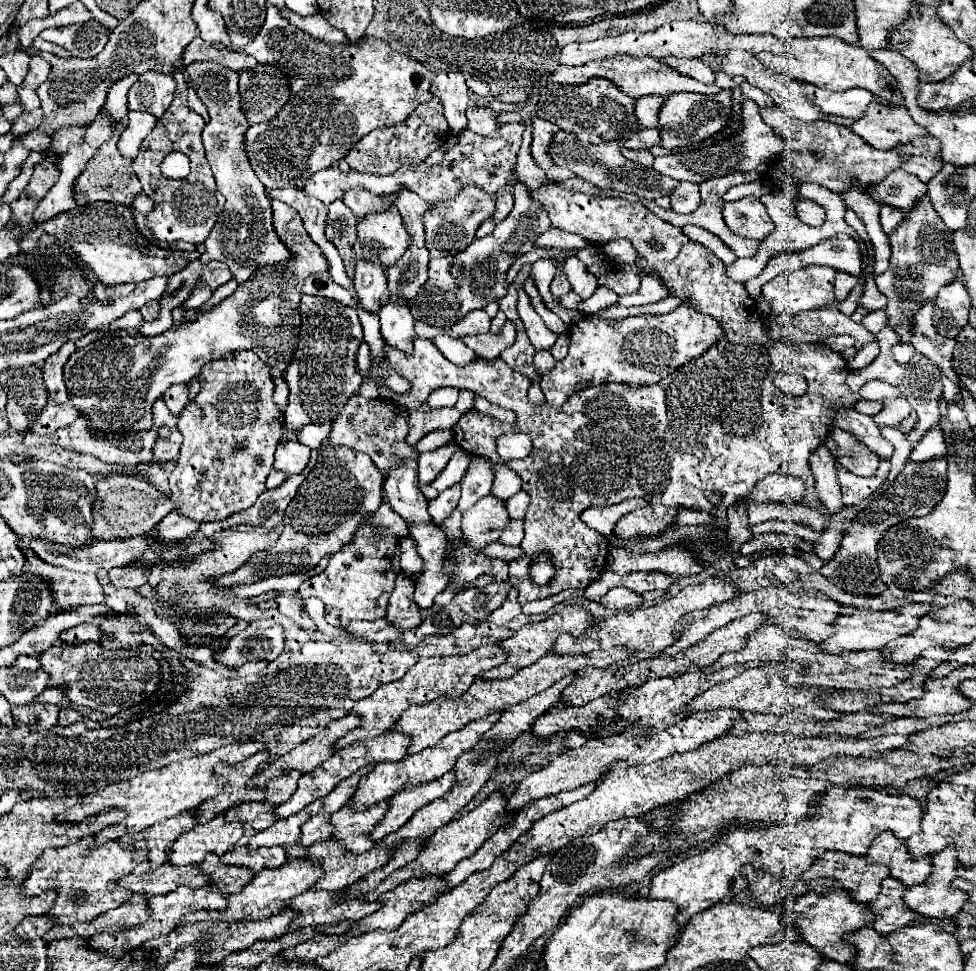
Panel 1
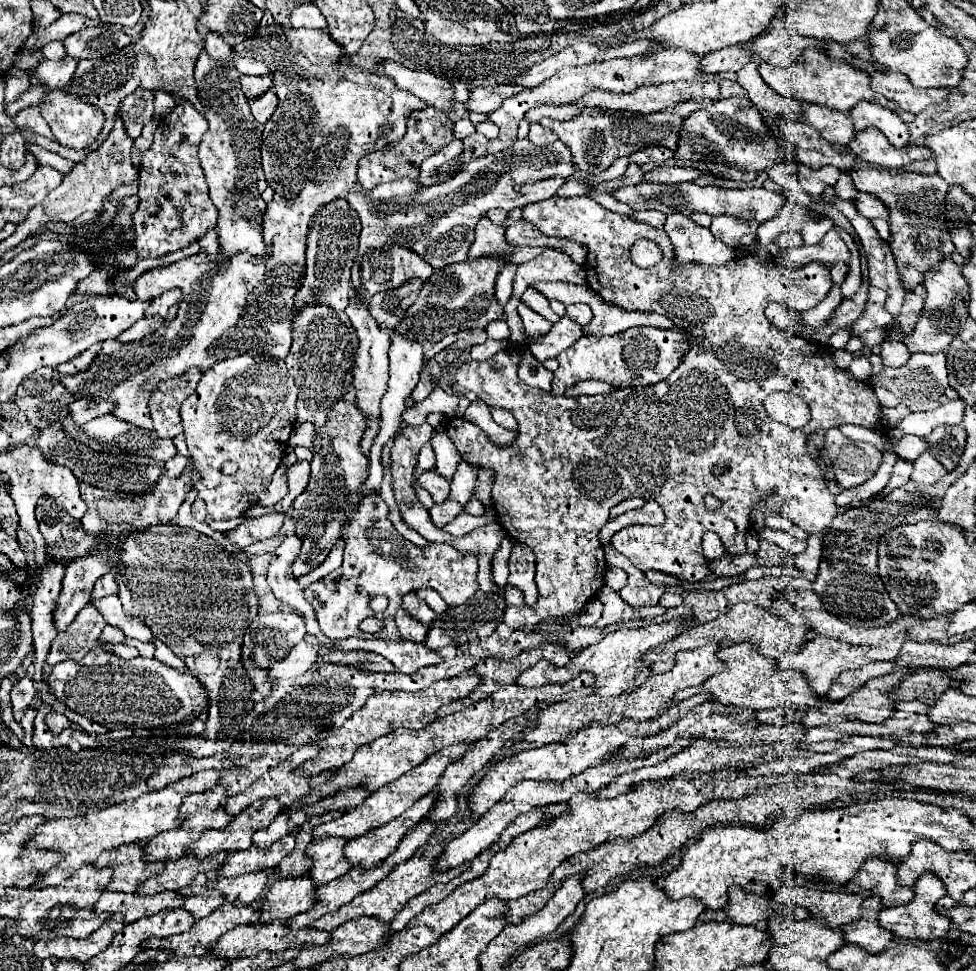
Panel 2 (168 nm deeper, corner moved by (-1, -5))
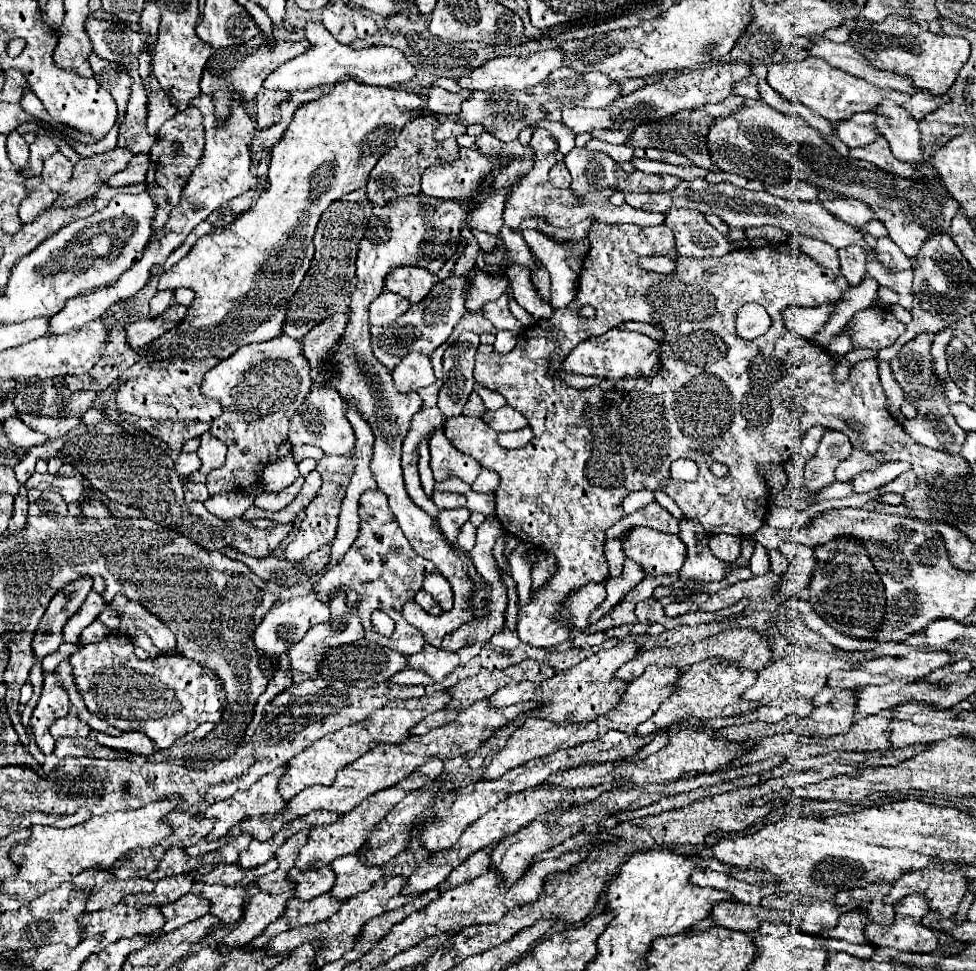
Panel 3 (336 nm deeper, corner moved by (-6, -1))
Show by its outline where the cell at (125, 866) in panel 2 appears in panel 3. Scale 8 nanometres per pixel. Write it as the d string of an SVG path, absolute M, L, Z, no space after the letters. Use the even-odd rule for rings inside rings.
M112 868L106 870L84 870L74 878L76 886L82 890L94 892L86 902L86 912L100 910L106 906L118 904L128 894L138 892L150 892L154 890L156 882L150 882L148 878L118 878Z

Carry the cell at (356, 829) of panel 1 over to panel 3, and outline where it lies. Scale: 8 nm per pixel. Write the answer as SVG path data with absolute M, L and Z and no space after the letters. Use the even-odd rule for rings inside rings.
M324 866L322 870L308 870L302 874L302 870L292 868L290 870L290 880L294 880L296 886L296 896L302 900L312 900L314 896L324 894L334 886L334 870L330 866Z

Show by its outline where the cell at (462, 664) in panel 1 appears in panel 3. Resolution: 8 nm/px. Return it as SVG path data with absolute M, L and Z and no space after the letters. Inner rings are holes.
M438 690L430 696L422 696L422 698L410 698L410 700L392 700L386 706L374 710L374 714L370 714L368 718L364 718L362 722L356 722L352 726L340 728L320 740L316 740L312 746L308 746L302 754L294 756L288 762L288 770L280 780L280 794L284 800L292 800L298 792L302 792L308 786L314 784L332 784L336 778L336 772L340 768L344 768L346 764L354 762L356 758L360 758L364 752L368 752L370 748L374 748L380 742L392 742L398 744L402 740L408 738L410 730L428 714L446 708L450 702L450 692L448 690Z

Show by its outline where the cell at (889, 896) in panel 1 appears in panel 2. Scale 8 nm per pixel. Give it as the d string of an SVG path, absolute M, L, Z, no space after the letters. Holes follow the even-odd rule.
M870 896L862 904L863 915L859 920L841 926L845 944L859 944L871 954L879 954L889 948L893 942L893 934L881 930L877 916L883 909L880 898Z

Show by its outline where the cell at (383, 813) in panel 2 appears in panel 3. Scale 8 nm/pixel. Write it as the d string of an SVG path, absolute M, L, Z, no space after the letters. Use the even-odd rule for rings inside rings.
M430 760L426 762L420 770L416 770L410 778L402 780L398 786L390 788L390 790L380 790L378 794L372 794L370 798L366 798L360 806L356 806L350 814L344 814L338 818L338 822L328 824L328 826L316 826L310 832L308 842L300 848L298 860L296 860L296 868L300 870L310 870L312 868L322 868L326 864L330 864L334 858L338 856L346 856L346 854L356 854L362 848L362 842L366 842L366 834L370 834L370 830L374 830L374 826L378 826L378 822L412 790L416 790L418 786L430 784L432 780L436 780L444 770L444 762L442 760Z

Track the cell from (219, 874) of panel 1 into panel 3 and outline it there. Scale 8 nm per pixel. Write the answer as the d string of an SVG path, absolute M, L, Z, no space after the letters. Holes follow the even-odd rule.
M192 890L188 894L184 894L182 898L178 898L178 902L170 902L166 906L162 906L162 914L166 916L166 924L164 924L164 932L172 932L192 920L198 920L200 916L210 912L210 904L202 902L202 898L198 898L198 892Z

